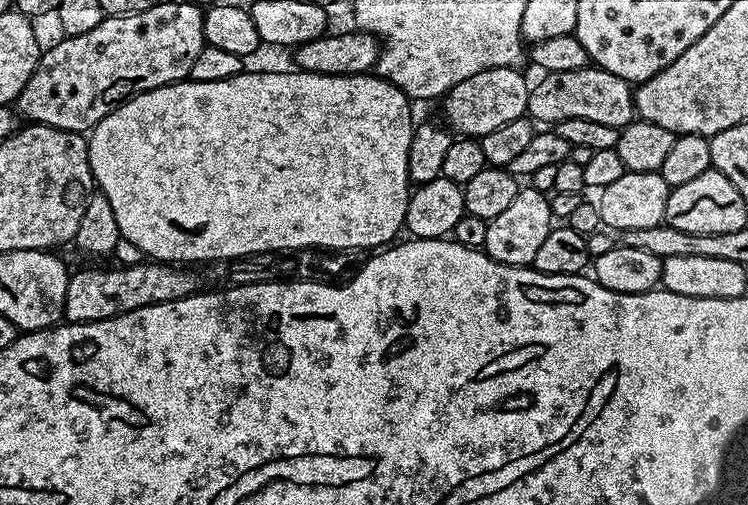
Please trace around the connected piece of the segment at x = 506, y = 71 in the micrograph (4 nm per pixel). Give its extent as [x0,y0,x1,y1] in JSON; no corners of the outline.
[442,67,530,138]

